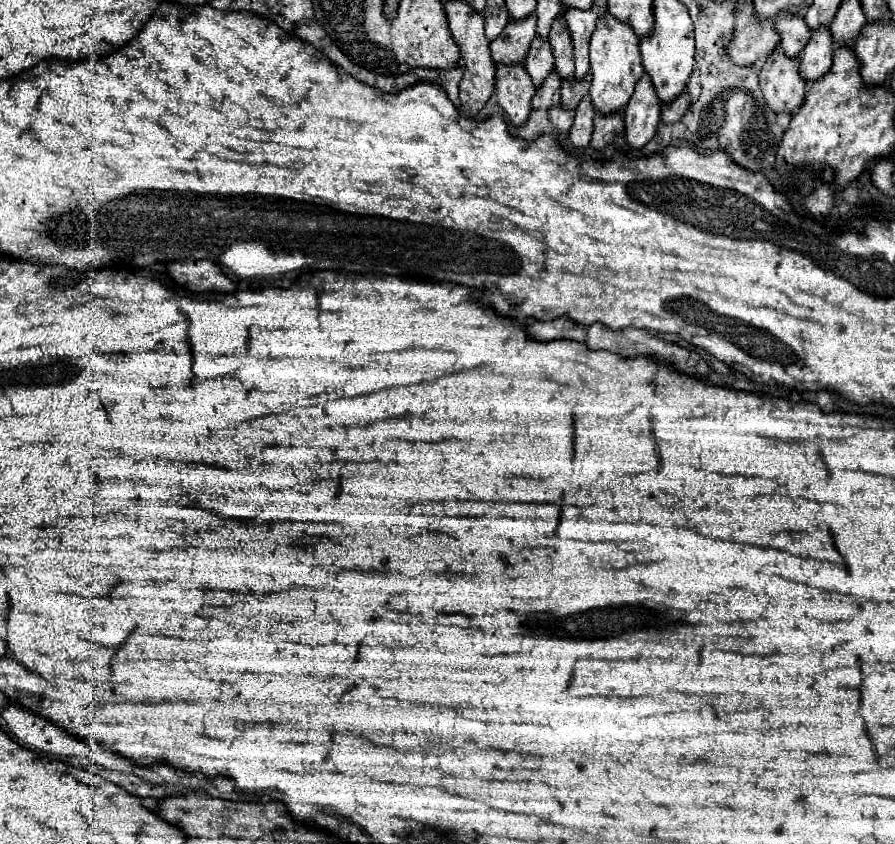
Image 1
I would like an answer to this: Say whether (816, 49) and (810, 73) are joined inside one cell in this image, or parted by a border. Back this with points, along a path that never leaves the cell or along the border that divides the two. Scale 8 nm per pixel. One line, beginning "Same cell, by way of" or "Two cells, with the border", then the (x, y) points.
Same cell, by way of (805, 64)

